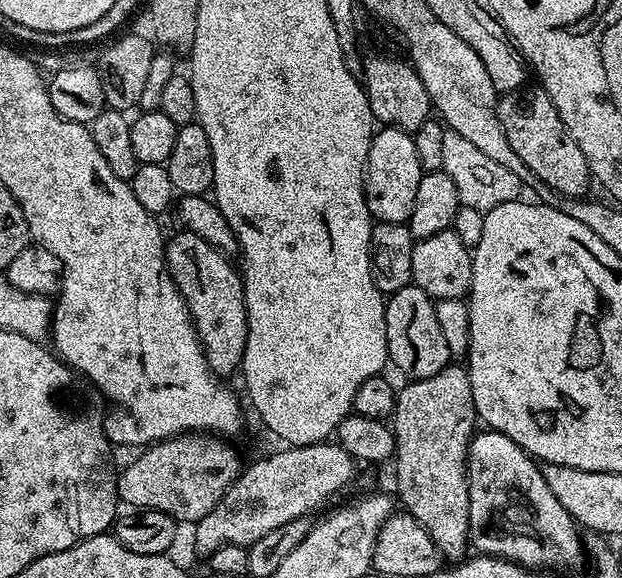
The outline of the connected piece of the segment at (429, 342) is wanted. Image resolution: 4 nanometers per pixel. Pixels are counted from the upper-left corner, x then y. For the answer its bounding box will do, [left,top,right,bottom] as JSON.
[385,285,451,379]

